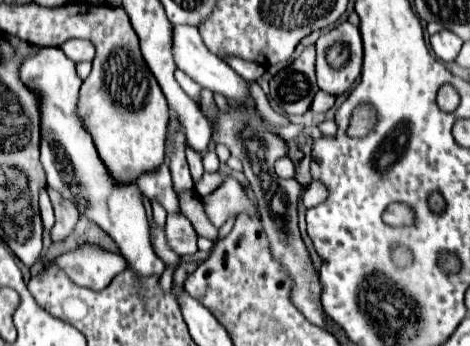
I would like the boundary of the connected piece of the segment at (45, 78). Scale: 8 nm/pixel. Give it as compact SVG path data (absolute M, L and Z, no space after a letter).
M40 48L38 54L30 56L22 64L22 80L32 90L36 90L42 98L42 166L48 176L48 188L56 188L62 192L62 196L68 196L72 200L72 194L68 186L60 182L60 172L56 166L56 154L64 152L68 158L72 172L74 172L74 184L78 186L78 196L82 198L80 214L94 220L104 232L108 232L118 248L120 254L128 260L128 266L140 274L163 274L166 269L164 262L156 256L150 244L150 224L146 220L146 212L142 206L142 196L138 186L132 184L116 184L112 178L108 178L106 168L100 164L100 156L96 156L96 148L92 144L92 138L88 136L86 128L80 124L80 118L76 116L76 100L80 90L80 76L76 72L76 64L60 50L60 48Z

